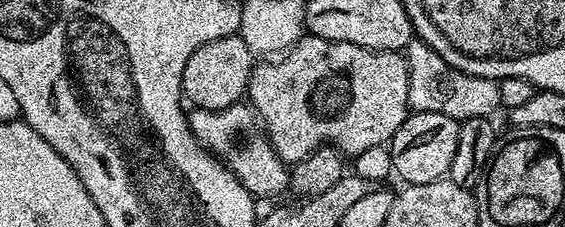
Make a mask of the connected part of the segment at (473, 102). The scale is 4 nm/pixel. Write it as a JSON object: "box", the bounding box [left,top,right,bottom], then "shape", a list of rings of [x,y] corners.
{"box":[404,39,502,123],"shape":[[[411,39],[404,50],[406,66],[408,67],[408,106],[415,113],[439,113],[456,119],[459,123],[472,119],[473,117],[493,118],[494,112],[499,112],[502,100],[498,90],[498,81],[493,77],[481,77],[480,75],[468,75],[452,68],[432,47],[424,42]]]}

